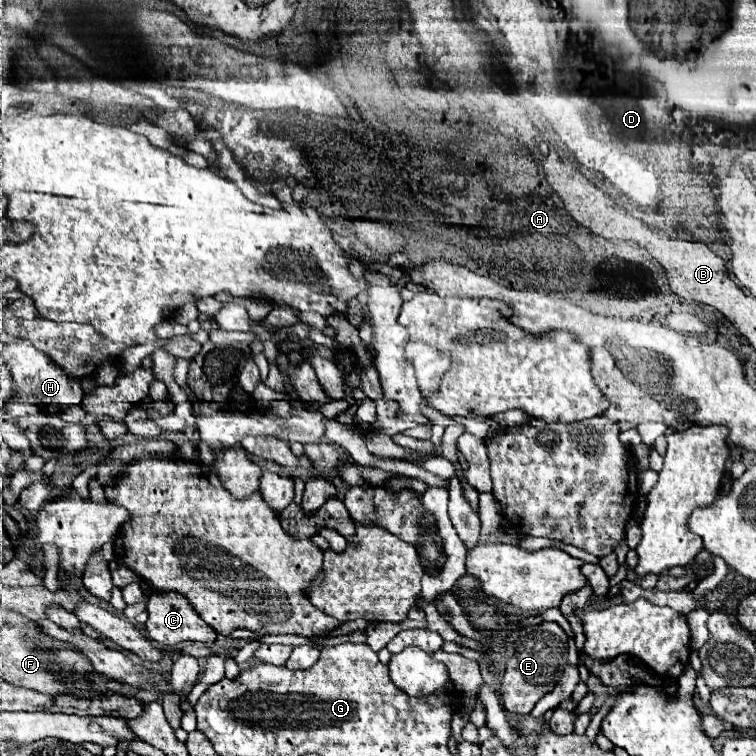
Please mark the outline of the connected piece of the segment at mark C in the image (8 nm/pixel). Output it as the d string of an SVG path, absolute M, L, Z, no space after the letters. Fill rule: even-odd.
M159 592L159 594L149 596L147 614L149 614L149 620L145 622L145 634L157 646L175 646L175 644L181 644L181 642L197 642L197 644L211 646L217 638L215 630L205 626L205 622L201 622L201 618L189 606L189 602L185 602L185 598L181 598L179 594Z

